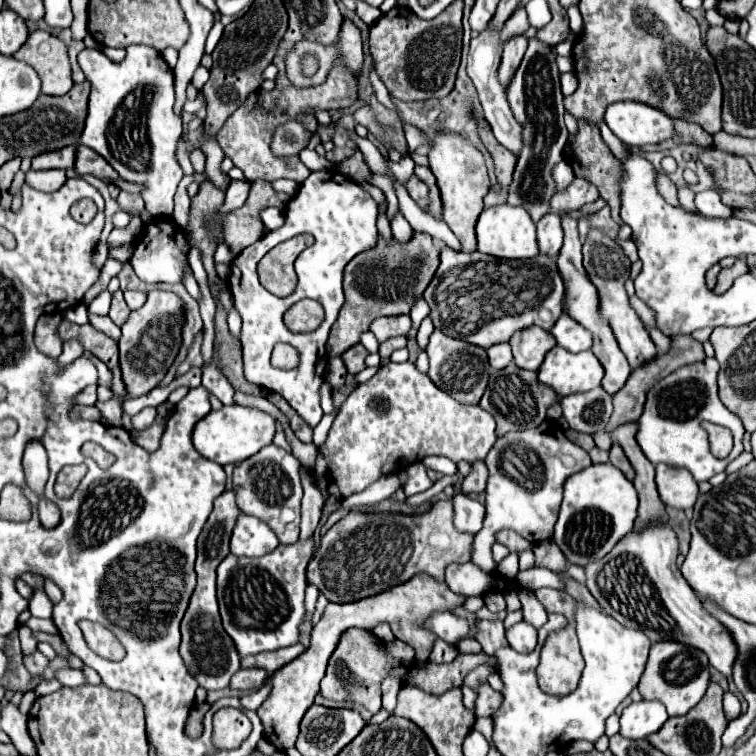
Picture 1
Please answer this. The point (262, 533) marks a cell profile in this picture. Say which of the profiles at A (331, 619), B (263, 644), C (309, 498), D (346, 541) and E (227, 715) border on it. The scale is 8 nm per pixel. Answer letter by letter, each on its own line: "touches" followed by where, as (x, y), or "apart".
A: apart
B: touches (253, 556)
C: apart
D: apart
E: apart

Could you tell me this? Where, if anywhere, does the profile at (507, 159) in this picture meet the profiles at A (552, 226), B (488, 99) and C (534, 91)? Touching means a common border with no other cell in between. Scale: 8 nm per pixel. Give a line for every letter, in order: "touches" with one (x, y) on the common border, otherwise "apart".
A: apart
B: touches (497, 139)
C: touches (513, 172)

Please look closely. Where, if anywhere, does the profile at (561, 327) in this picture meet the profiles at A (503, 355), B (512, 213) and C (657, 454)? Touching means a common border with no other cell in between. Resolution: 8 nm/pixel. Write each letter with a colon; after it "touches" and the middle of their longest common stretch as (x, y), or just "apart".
A: apart
B: apart
C: apart

